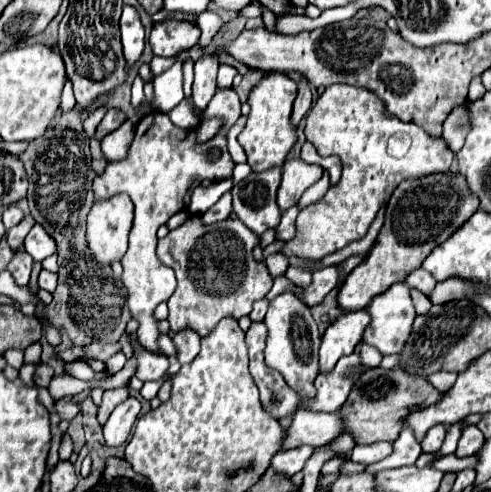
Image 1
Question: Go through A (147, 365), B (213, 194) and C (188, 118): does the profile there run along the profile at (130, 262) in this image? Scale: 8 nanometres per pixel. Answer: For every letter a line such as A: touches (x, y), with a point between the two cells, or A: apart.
A: touches (147, 346)
B: touches (190, 196)
C: touches (193, 115)

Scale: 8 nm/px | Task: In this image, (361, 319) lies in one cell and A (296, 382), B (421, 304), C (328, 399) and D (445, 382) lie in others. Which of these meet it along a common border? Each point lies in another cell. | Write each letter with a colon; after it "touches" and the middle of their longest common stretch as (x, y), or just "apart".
A: touches (318, 354)
B: apart
C: touches (337, 362)
D: apart

